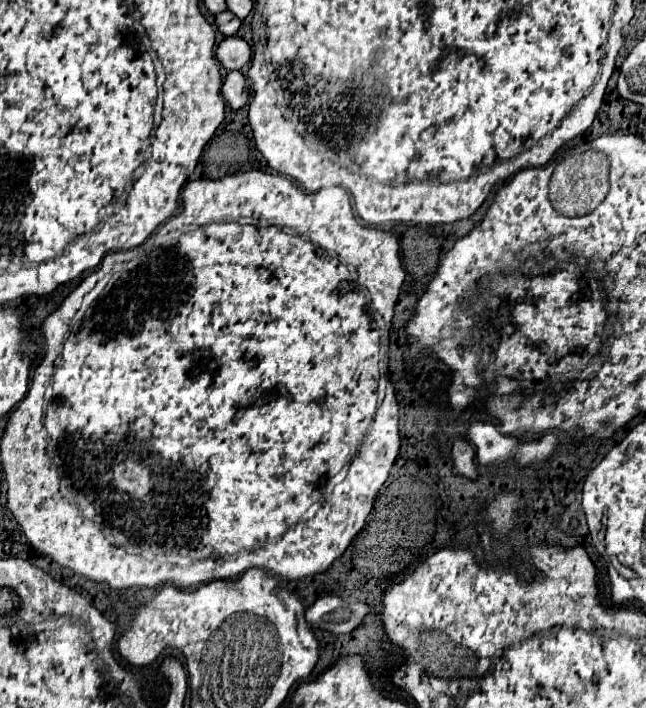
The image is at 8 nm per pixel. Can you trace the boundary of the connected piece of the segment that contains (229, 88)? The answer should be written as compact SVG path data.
M229 72L225 78L225 84L221 88L225 102L233 108L239 110L249 102L249 86L247 78L241 72Z

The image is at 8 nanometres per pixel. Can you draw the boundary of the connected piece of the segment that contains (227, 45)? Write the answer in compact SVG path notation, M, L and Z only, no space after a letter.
M229 36L217 46L217 58L227 70L241 70L251 60L251 46L239 36Z

